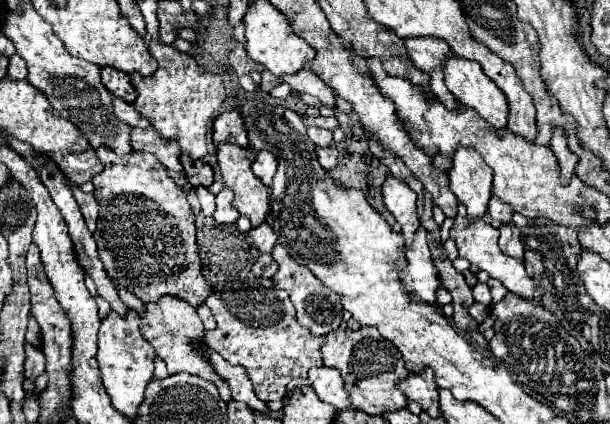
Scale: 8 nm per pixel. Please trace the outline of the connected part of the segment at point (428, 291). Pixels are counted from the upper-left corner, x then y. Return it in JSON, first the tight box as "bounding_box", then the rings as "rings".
{"bounding_box":[401,226,441,304],"rings":[[[423,226],[417,228],[413,244],[405,248],[405,258],[407,266],[401,270],[401,278],[407,290],[411,290],[415,298],[435,304],[435,292],[441,282],[437,278],[437,270],[429,254],[427,230]]]}

